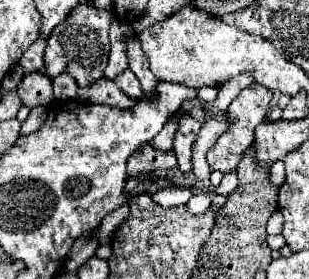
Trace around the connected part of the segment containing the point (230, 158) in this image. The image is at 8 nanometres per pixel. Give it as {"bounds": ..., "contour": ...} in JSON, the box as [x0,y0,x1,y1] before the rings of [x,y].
{"bounds":[207,85,273,173],"contour":[[[253,85],[253,87],[247,87],[245,91],[241,91],[229,105],[229,117],[233,121],[233,125],[217,139],[217,143],[207,151],[207,163],[211,167],[211,171],[221,171],[221,173],[227,173],[227,171],[233,171],[239,163],[239,159],[243,157],[243,151],[247,147],[251,147],[253,143],[253,129],[265,119],[267,111],[269,111],[269,103],[273,99],[273,93],[261,85]]]}

